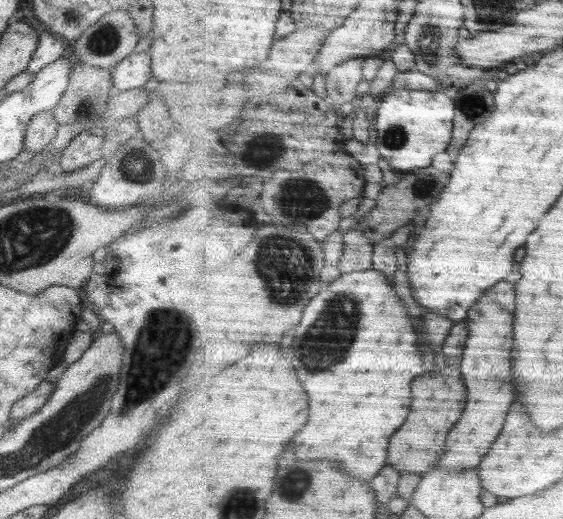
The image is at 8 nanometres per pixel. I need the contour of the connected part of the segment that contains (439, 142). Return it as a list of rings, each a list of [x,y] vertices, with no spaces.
[[[387,90],[379,104],[376,128],[376,147],[393,170],[406,174],[430,168],[437,154],[447,152],[454,142],[455,100],[445,92],[427,90]]]

